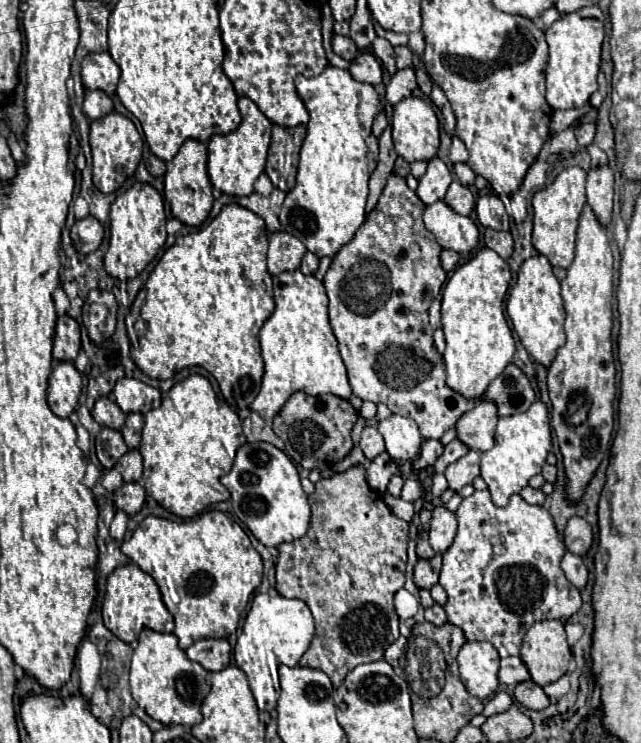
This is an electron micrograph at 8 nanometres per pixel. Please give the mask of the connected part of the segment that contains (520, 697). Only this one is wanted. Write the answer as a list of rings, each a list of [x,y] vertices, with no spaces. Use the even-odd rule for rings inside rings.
[[[532,680],[520,682],[514,688],[514,698],[516,702],[520,702],[524,708],[530,708],[530,710],[544,710],[550,704],[550,698],[546,696],[546,692]]]

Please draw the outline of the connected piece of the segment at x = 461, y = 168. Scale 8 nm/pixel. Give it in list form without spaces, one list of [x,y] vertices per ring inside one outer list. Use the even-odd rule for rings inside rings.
[[[454,164],[454,174],[456,174],[456,180],[462,182],[464,186],[472,186],[474,184],[476,174],[472,172],[472,168],[468,164]]]

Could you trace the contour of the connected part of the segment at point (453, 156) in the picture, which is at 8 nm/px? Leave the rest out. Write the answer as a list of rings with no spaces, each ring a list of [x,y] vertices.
[[[452,138],[452,148],[450,148],[450,162],[466,162],[468,160],[468,150],[460,138]]]

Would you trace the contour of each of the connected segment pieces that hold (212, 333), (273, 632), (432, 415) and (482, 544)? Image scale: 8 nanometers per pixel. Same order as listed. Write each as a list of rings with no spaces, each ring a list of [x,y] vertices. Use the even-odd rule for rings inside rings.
[[[236,204],[224,206],[206,228],[188,234],[182,244],[170,246],[138,292],[125,317],[131,344],[130,358],[134,364],[152,379],[158,379],[159,373],[160,380],[168,377],[169,369],[202,366],[216,378],[228,406],[238,408],[236,412],[244,416],[260,392],[260,382],[264,376],[258,332],[274,310],[272,276],[266,270],[266,250],[268,232],[264,220],[252,214],[248,208]]]
[[[256,594],[254,600],[252,600],[252,608],[244,620],[244,628],[242,628],[242,634],[238,636],[238,644],[234,648],[234,660],[236,660],[236,666],[240,670],[246,672],[248,676],[248,682],[250,682],[250,688],[252,688],[252,694],[256,698],[256,704],[258,708],[264,712],[272,712],[276,708],[276,702],[278,702],[278,694],[274,690],[274,684],[272,684],[272,678],[268,674],[268,658],[269,653],[273,653],[278,659],[279,664],[284,664],[289,667],[298,665],[298,660],[302,658],[302,654],[308,650],[310,642],[314,638],[314,618],[312,618],[312,612],[310,608],[302,602],[302,600],[290,600],[290,598],[284,598],[280,594],[276,596],[270,596],[270,594]]]
[[[390,174],[376,210],[368,214],[352,242],[342,246],[334,256],[332,266],[324,276],[324,286],[330,298],[330,324],[338,338],[342,360],[348,368],[352,392],[358,398],[370,400],[374,404],[384,402],[394,414],[414,418],[424,440],[440,440],[446,430],[454,428],[454,424],[474,408],[474,402],[448,388],[444,360],[430,336],[432,328],[428,324],[428,308],[440,294],[442,284],[446,282],[446,272],[440,266],[442,246],[436,242],[434,234],[426,230],[422,212],[424,202],[418,198],[418,194],[406,186],[404,178]],[[386,356],[398,356],[398,360],[392,364],[386,360]]]
[[[482,490],[462,500],[456,510],[456,518],[458,532],[452,546],[442,554],[444,564],[440,570],[440,584],[448,594],[448,604],[444,606],[448,622],[462,628],[466,640],[490,642],[502,658],[518,656],[520,644],[534,622],[550,618],[566,622],[582,606],[578,588],[566,580],[560,568],[566,546],[560,540],[554,520],[546,508],[524,502],[520,494],[514,494],[506,508],[498,508],[494,506],[490,492]]]

